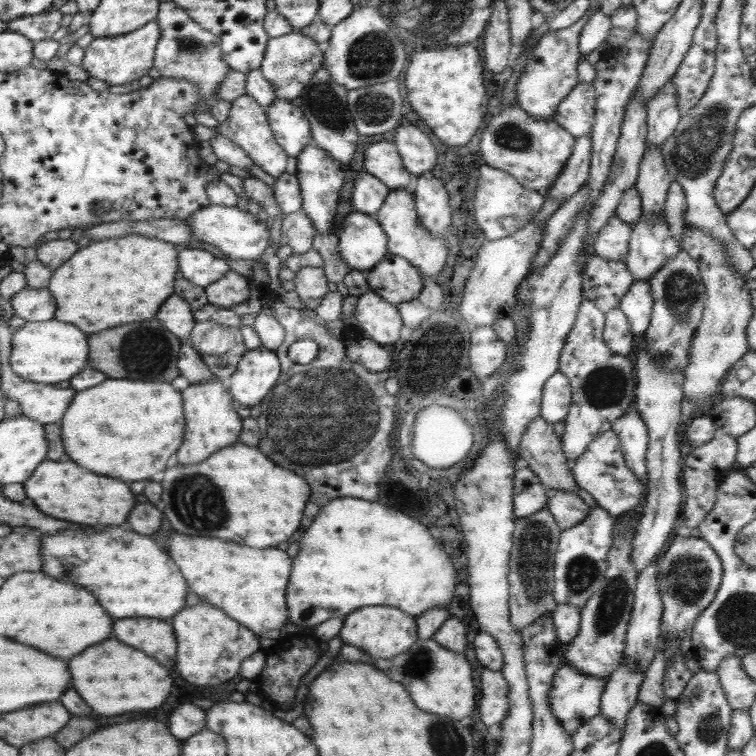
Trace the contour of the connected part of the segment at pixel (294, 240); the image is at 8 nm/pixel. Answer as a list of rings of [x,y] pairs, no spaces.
[[[300,210],[294,214],[283,215],[282,236],[292,248],[292,256],[302,256],[312,248],[312,240],[317,232],[312,226],[312,220],[306,212]]]

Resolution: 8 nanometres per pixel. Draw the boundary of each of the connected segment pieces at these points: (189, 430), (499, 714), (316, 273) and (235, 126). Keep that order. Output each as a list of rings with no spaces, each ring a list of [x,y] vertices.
[[[216,376],[214,380],[208,380],[204,384],[190,384],[180,393],[182,393],[184,410],[186,410],[184,444],[176,452],[180,464],[198,464],[200,460],[206,460],[212,452],[218,452],[220,448],[239,442],[242,419],[236,413],[236,402],[233,396]]]
[[[485,668],[482,672],[482,698],[478,710],[480,720],[491,729],[499,729],[500,722],[508,716],[509,685],[501,672]]]
[[[300,268],[294,279],[295,291],[307,308],[316,310],[329,292],[328,282],[323,268]]]
[[[244,94],[232,102],[228,118],[218,125],[217,131],[221,136],[238,144],[247,152],[255,165],[271,177],[278,178],[286,171],[289,156],[275,140],[265,108],[261,107],[252,96]]]

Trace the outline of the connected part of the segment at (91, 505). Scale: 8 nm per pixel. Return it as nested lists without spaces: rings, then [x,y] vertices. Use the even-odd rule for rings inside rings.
[[[46,459],[38,464],[38,468],[32,472],[24,483],[24,489],[28,498],[34,500],[34,504],[46,512],[48,516],[56,516],[60,520],[80,522],[80,524],[102,524],[102,526],[118,526],[122,524],[130,510],[136,504],[136,496],[132,494],[130,486],[116,478],[96,476],[94,472],[88,472],[80,468],[76,462],[52,462]]]

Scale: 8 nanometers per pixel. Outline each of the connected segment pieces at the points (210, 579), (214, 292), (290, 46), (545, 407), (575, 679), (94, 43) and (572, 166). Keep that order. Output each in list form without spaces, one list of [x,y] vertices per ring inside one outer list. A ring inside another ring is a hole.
[[[172,530],[167,544],[168,552],[174,558],[174,562],[178,564],[180,572],[184,574],[190,590],[198,594],[206,603],[210,603],[236,620],[236,623],[240,622],[248,630],[252,630],[256,636],[267,637],[270,630],[283,631],[285,625],[291,622],[288,603],[286,603],[286,586],[288,586],[288,578],[292,572],[292,558],[284,550],[278,550],[278,548],[256,550],[256,548],[250,548],[246,545],[216,540],[214,537],[186,536],[176,530]]]
[[[229,271],[222,279],[205,287],[208,303],[230,309],[251,298],[251,281],[246,276]]]
[[[297,30],[284,36],[269,37],[259,70],[262,71],[268,83],[272,84],[278,99],[298,101],[299,96],[316,74],[316,70],[323,68],[324,47]]]
[[[556,371],[542,387],[541,418],[552,425],[564,422],[572,408],[571,396],[570,381],[562,372]]]
[[[564,662],[554,674],[550,705],[562,727],[572,734],[584,721],[600,713],[600,702],[607,680],[587,676]]]
[[[156,20],[147,22],[125,35],[94,38],[85,48],[82,67],[88,76],[104,80],[110,86],[126,85],[132,80],[139,80],[142,76],[148,75],[148,71],[153,68],[158,40],[160,40],[160,27]]]
[[[580,136],[575,140],[572,155],[564,165],[560,177],[552,184],[546,200],[565,200],[580,190],[589,178],[592,155],[592,136]]]

